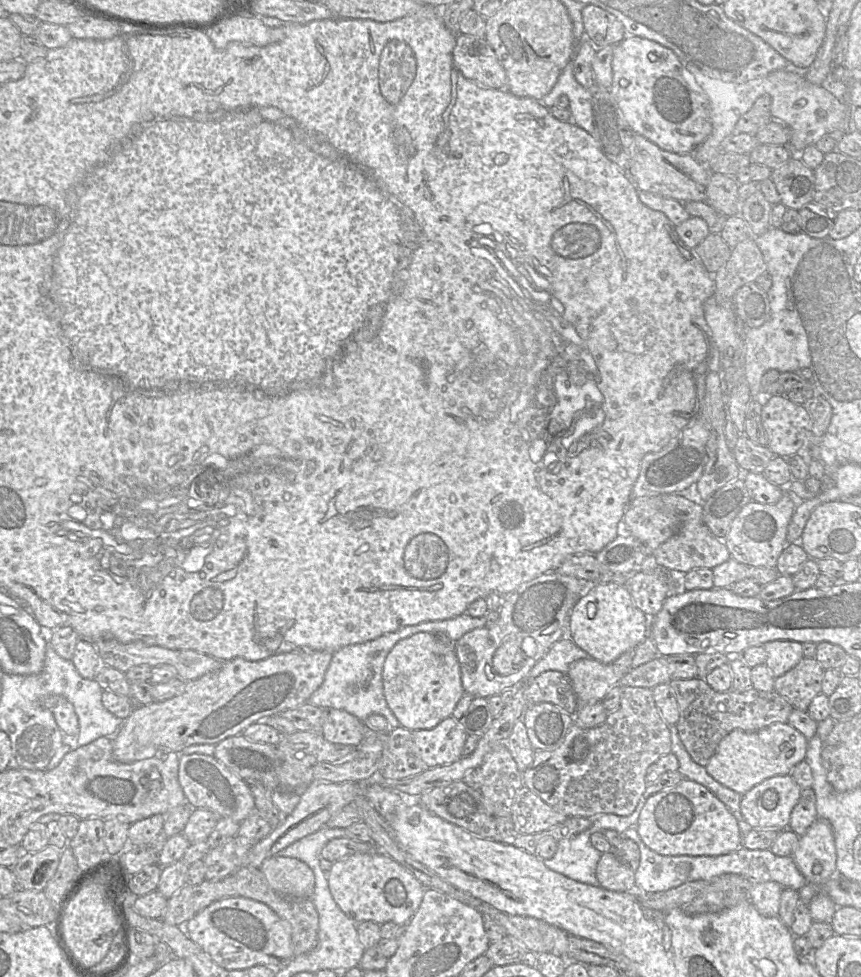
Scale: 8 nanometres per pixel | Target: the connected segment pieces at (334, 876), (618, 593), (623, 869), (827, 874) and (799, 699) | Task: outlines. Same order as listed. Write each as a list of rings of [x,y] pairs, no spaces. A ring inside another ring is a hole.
[[[383,852],[355,854],[332,862],[327,874],[330,893],[339,908],[355,923],[373,921],[406,925],[417,912],[426,888],[405,867]]]
[[[590,585],[571,611],[569,637],[590,658],[603,664],[612,664],[646,639],[649,621],[650,617],[636,606],[626,585]]]
[[[611,851],[603,853],[596,868],[600,887],[614,892],[628,892],[635,887],[635,871]]]
[[[817,819],[800,837],[791,857],[808,883],[824,885],[837,871],[835,840],[830,823]]]
[[[803,657],[796,666],[785,674],[775,678],[774,691],[784,697],[794,709],[807,711],[812,699],[821,693],[823,673],[824,669],[815,657]]]

